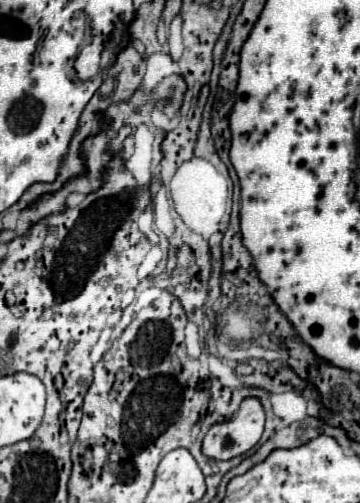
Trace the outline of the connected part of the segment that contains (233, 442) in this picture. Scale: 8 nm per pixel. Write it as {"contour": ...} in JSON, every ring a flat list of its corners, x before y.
{"contour":[[246,397,230,421,212,425,204,437,202,453,212,459,232,459,250,451,264,431,264,407,260,399]]}

